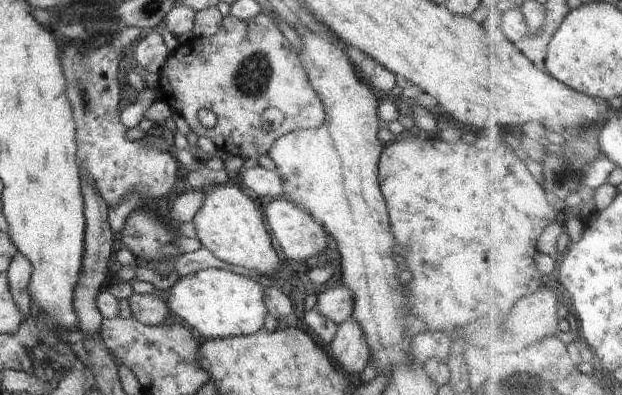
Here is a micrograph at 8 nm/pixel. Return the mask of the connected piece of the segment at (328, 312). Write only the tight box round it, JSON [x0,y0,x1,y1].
[316,287,354,326]

